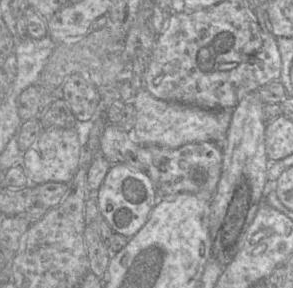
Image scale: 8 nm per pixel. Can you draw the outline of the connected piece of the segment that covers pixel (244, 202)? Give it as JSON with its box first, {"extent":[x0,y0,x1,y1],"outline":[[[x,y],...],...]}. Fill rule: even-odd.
{"extent":[209,91,269,265],"outline":[[[254,91],[243,96],[233,108],[226,133],[227,145],[222,150],[220,179],[210,204],[209,230],[211,254],[220,264],[228,265],[243,245],[245,233],[252,223],[267,182],[269,160],[265,150],[264,103]]]}

